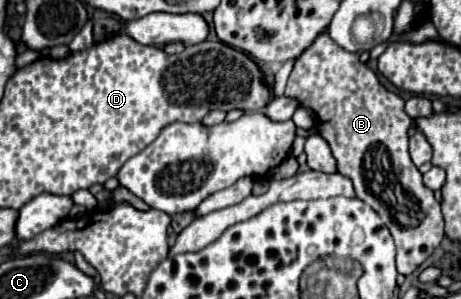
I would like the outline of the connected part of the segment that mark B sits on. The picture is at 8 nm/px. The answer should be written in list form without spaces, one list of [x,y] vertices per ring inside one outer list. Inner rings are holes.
[[[322,33],[312,43],[308,51],[304,51],[288,77],[286,95],[296,97],[300,107],[308,107],[316,113],[318,127],[322,137],[328,141],[332,155],[338,161],[338,173],[348,177],[354,185],[354,193],[360,201],[370,203],[370,207],[380,215],[384,225],[390,229],[396,243],[396,269],[400,275],[414,273],[440,245],[444,239],[444,219],[440,211],[440,203],[436,201],[432,189],[428,189],[422,181],[422,173],[414,163],[410,163],[408,155],[408,127],[412,119],[404,111],[404,101],[380,85],[376,73],[360,63],[356,53],[344,51],[338,47],[330,35]]]

